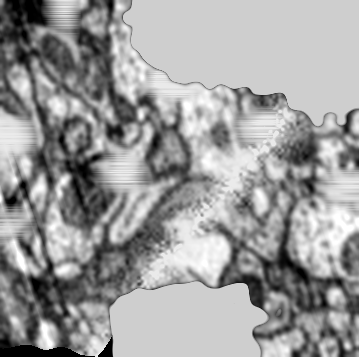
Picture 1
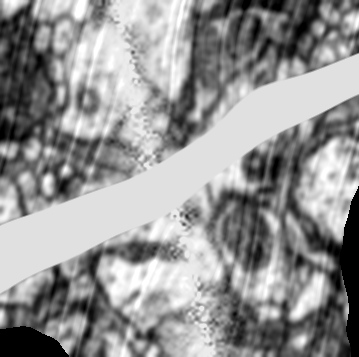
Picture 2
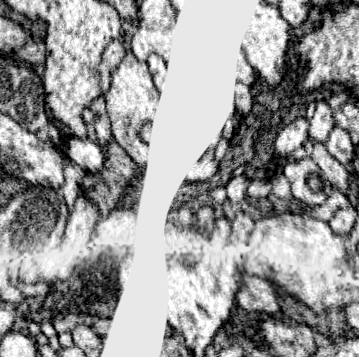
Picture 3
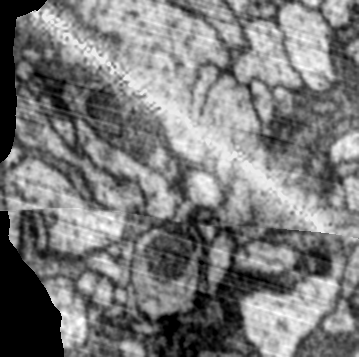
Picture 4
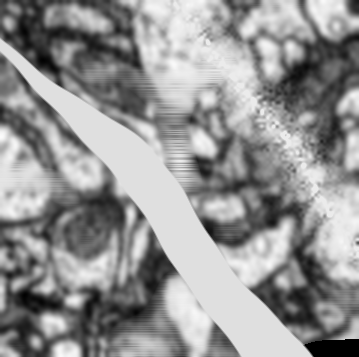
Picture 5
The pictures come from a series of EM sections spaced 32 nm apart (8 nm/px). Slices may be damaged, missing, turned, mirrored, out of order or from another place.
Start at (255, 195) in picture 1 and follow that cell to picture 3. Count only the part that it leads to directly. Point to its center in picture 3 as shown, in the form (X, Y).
(223, 229)

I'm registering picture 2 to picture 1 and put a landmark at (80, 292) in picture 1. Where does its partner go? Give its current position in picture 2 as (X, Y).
(253, 334)

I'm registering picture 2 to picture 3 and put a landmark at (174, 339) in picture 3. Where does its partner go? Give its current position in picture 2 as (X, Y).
(175, 324)

